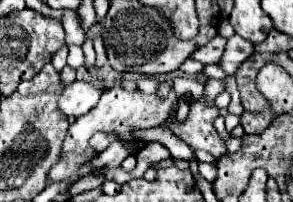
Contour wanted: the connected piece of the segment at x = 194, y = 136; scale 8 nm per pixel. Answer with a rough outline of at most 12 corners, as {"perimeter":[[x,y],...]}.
{"perimeter":[[206,90],[190,104],[188,118],[168,128],[194,152],[220,160],[228,150],[214,128],[218,106]]}

